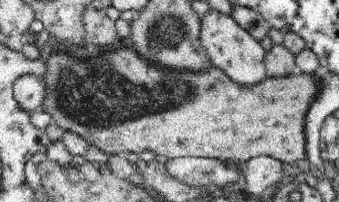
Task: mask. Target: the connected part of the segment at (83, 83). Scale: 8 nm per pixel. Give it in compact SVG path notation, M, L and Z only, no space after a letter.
M121 47L112 53L104 53L102 57L92 60L73 61L69 57L54 54L46 63L46 73L42 76L46 82L46 97L43 101L43 109L51 115L52 121L61 126L65 131L72 130L77 132L81 138L84 138L88 144L95 144L102 152L107 154L126 155L132 152L143 152L143 150L153 150L155 154L165 154L169 158L181 157L203 157L220 158L229 160L237 165L243 165L247 160L257 156L272 156L283 162L293 163L297 160L307 159L307 135L305 132L306 116L308 115L311 103L318 97L322 89L322 77L317 73L311 74L293 74L288 77L271 78L267 77L260 83L251 86L243 86L231 80L221 69L211 67L208 71L195 73L195 71L173 71L169 67L153 66L149 64L135 51Z

